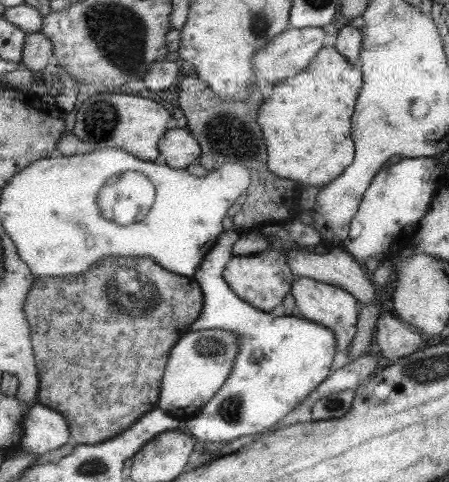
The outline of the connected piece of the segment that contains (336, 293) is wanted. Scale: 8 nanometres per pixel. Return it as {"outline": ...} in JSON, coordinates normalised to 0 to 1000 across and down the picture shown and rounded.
{"outline":[[[661,575],[657,587],[648,593],[648,612],[657,622],[655,635],[666,641],[670,660],[697,664],[702,670],[715,670],[719,678],[735,680],[744,689],[751,707],[746,712],[746,737],[742,741],[742,757],[735,770],[742,772],[771,755],[773,734],[777,734],[780,712],[786,707],[791,687],[791,658],[795,654],[795,624],[782,616],[780,608],[768,600],[746,595],[742,589],[710,587],[708,581]]]}

